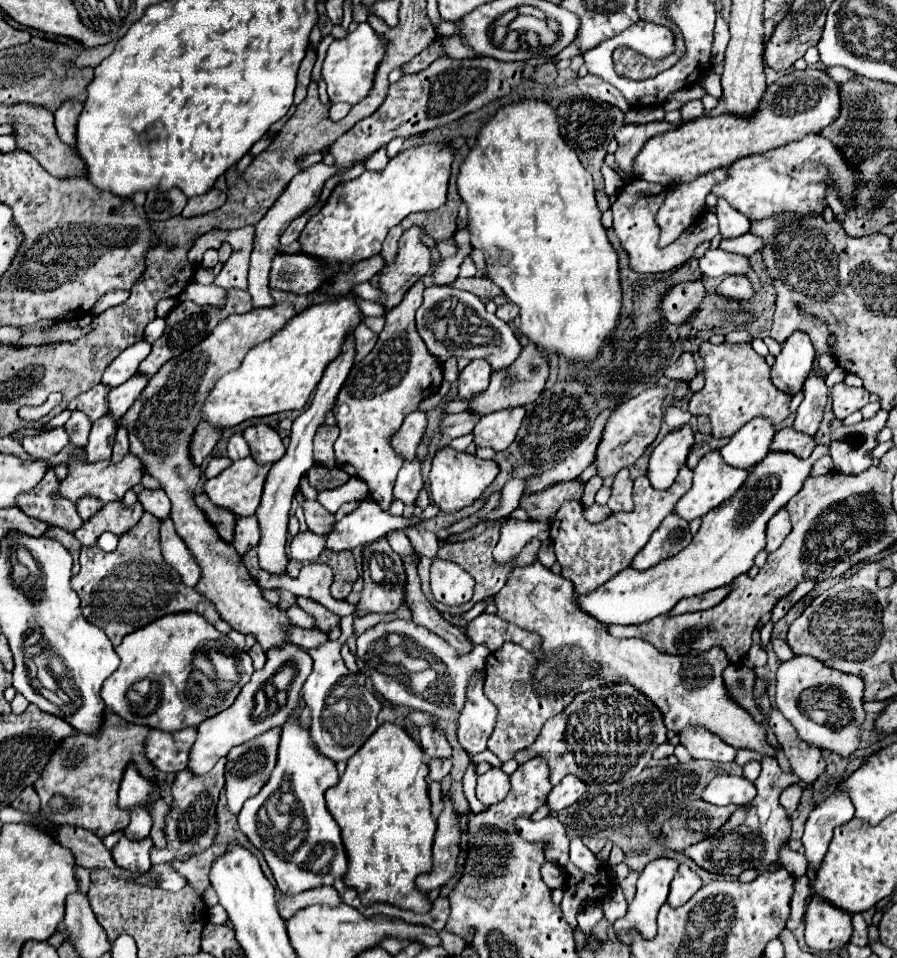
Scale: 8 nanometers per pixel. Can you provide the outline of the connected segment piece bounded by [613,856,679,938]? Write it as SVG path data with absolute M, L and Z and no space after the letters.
M655 858L651 860L637 880L635 900L629 904L629 912L625 918L619 918L613 923L617 930L637 928L643 936L653 938L657 932L657 912L661 904L665 904L669 894L669 884L675 878L679 862L673 858Z

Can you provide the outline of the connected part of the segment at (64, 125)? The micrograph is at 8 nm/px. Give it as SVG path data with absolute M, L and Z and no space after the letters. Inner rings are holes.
M65 100L55 112L57 134L67 146L75 144L75 124L77 124L77 116L81 114L81 108L83 104L79 104L77 100Z

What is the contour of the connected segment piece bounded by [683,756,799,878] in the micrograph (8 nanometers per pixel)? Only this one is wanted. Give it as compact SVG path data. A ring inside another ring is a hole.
M763 756L761 764L763 764L763 770L761 770L759 778L755 780L757 796L751 802L753 810L741 810L741 812L737 810L729 818L729 822L723 828L719 828L719 832L715 832L711 838L683 850L701 868L737 878L747 868L769 866L769 864L777 862L777 852L791 834L791 820L785 814L785 808L779 804L779 796L787 786L797 784L799 778L795 778L793 774L785 774L779 768L775 756Z

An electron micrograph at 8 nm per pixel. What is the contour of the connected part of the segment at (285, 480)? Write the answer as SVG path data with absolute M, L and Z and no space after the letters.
M353 334L347 338L341 356L331 362L323 374L323 380L317 386L317 392L313 396L313 402L307 410L303 410L297 420L293 422L291 428L291 438L289 438L289 448L285 452L285 456L275 462L275 466L269 470L267 474L267 482L265 482L265 490L263 490L263 498L261 498L261 506L255 512L259 518L259 526L261 526L261 540L257 546L259 552L259 566L267 572L273 574L283 574L287 568L287 554L285 554L285 542L287 542L287 518L289 518L289 508L291 508L291 500L295 496L295 490L299 486L301 476L315 464L313 462L313 436L317 432L317 428L325 422L325 416L333 410L335 402L337 402L337 394L343 386L343 382L347 380L347 374L353 366L353 356L355 356L355 342L353 342Z

